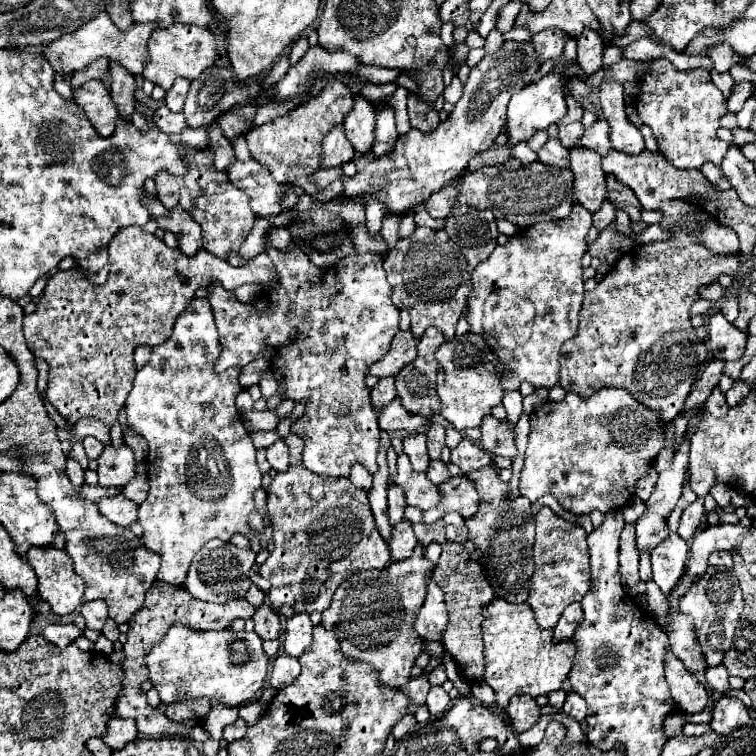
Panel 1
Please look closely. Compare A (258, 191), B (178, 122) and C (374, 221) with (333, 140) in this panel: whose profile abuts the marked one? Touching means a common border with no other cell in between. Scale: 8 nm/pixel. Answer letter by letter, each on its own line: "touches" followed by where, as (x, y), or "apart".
A: apart
B: apart
C: apart

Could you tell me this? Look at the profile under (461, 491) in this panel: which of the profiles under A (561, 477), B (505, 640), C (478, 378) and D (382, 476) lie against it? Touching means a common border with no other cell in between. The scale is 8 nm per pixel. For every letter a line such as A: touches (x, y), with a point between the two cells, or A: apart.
A: apart
B: apart
C: apart
D: apart

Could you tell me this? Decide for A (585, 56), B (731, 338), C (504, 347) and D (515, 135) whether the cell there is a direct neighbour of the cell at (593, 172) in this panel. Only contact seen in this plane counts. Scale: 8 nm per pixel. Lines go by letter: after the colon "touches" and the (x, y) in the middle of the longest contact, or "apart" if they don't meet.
A: apart
B: apart
C: touches (583, 206)
D: apart

